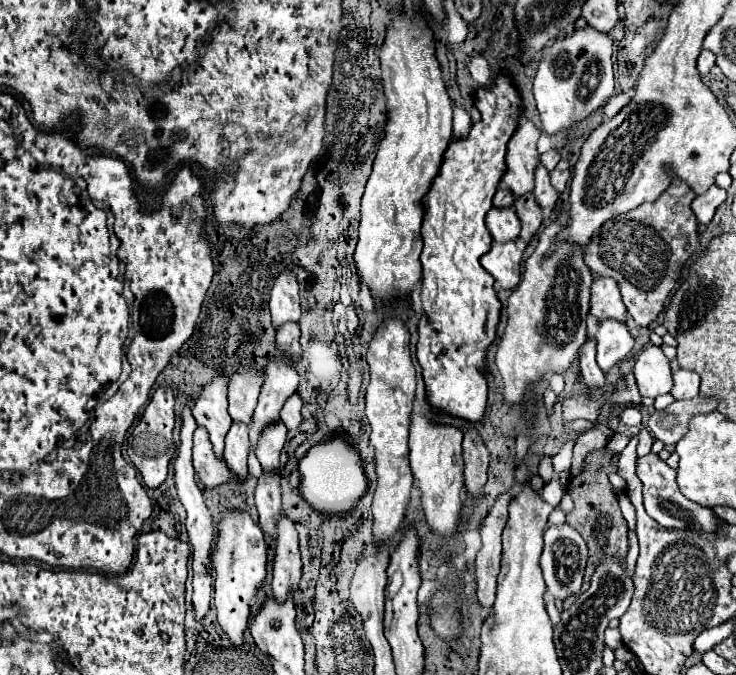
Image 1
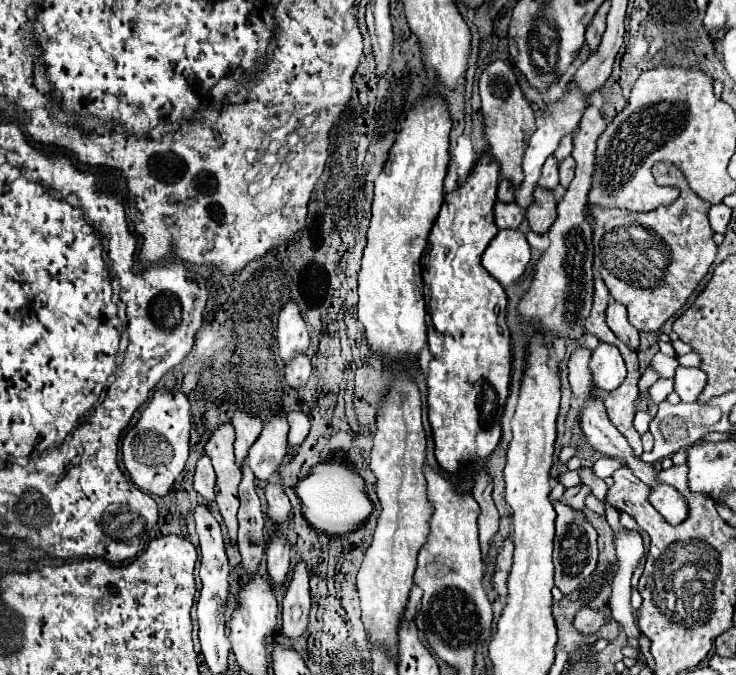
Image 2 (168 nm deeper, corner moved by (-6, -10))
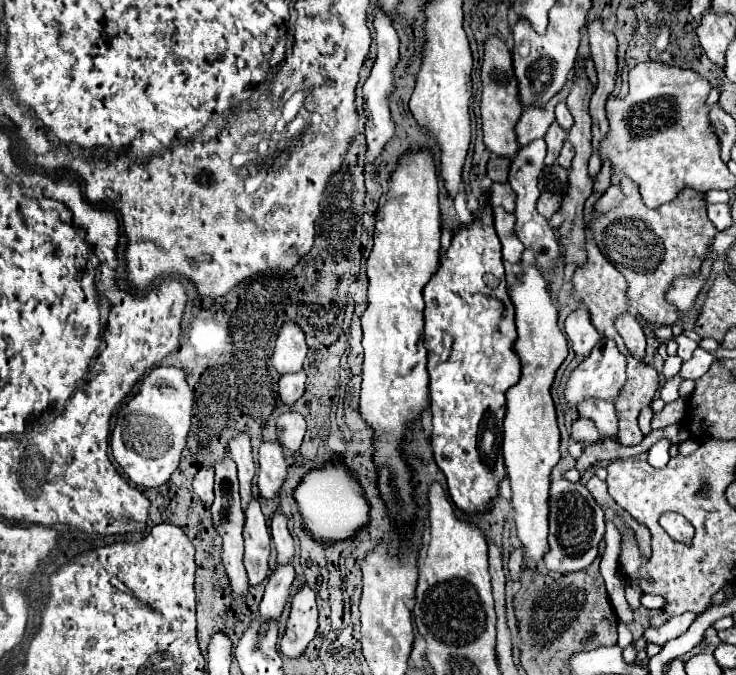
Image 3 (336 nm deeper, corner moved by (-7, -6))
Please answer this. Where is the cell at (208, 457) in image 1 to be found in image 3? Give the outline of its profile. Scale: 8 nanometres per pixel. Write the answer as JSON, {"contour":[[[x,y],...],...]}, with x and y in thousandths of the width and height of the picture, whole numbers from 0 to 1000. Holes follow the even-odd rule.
{"contour":[[[274,692],[266,707],[264,707],[264,727],[277,745],[288,745],[291,739],[291,695],[288,692]]]}

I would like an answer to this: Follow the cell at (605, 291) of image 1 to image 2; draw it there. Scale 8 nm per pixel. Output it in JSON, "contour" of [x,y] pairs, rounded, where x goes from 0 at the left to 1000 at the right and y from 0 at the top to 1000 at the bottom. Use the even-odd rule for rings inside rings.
{"contour":[[[838,446],[827,449],[827,455],[825,455],[825,481],[852,514],[865,520],[868,490],[852,476],[852,458],[844,449],[838,449]]]}

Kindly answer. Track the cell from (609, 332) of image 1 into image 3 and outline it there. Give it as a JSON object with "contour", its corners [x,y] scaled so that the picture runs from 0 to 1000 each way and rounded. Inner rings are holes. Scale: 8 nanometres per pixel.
{"contour":[[[815,502],[810,508],[810,514],[804,517],[802,529],[793,532],[777,550],[774,564],[769,570],[769,594],[777,603],[783,603],[796,588],[813,588],[813,591],[834,594],[840,579],[842,579],[842,573],[848,570],[848,561],[851,561],[851,532],[848,532],[848,526],[840,520],[840,514],[837,514],[837,508],[832,502]]]}

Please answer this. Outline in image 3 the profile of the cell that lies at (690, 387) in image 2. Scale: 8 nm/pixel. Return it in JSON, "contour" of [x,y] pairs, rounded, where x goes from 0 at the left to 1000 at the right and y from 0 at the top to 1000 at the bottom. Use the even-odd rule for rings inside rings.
{"contour":[[[946,517],[943,526],[940,526],[940,532],[927,535],[924,559],[927,559],[927,561],[940,561],[940,564],[946,564],[946,561],[951,561],[951,559],[965,547],[967,538],[970,538],[970,529],[967,529],[962,520]]]}

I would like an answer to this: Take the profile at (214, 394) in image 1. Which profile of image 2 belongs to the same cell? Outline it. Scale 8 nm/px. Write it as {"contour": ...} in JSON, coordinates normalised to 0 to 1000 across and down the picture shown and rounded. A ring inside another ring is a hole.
{"contour":[[[306,627],[292,636],[287,644],[284,656],[279,659],[279,671],[287,680],[287,689],[295,701],[295,716],[292,716],[292,733],[295,733],[295,751],[298,760],[306,772],[314,807],[322,804],[322,754],[325,754],[325,739],[322,739],[322,719],[327,713],[327,695],[319,689],[317,677],[317,630]]]}

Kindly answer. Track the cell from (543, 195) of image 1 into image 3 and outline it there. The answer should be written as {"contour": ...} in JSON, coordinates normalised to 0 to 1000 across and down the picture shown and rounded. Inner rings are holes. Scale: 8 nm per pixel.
{"contour":[[[750,182],[750,188],[745,191],[742,197],[742,215],[745,215],[745,227],[742,227],[742,244],[747,247],[750,241],[755,241],[758,230],[761,230],[761,221],[764,221],[764,212],[769,206],[769,194],[758,185],[758,182]]]}

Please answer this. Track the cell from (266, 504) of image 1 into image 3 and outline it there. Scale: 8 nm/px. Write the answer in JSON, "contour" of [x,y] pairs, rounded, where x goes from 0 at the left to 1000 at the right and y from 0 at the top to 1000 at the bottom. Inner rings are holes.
{"contour":[[[378,834],[370,852],[364,855],[364,867],[359,876],[359,884],[353,890],[353,911],[359,920],[378,917],[386,905],[386,896],[391,890],[394,867],[399,861],[399,840],[397,834]]]}

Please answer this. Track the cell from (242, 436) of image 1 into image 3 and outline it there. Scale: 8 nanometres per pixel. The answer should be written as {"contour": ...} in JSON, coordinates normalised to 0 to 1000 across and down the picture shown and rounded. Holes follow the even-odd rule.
{"contour":[[[351,736],[340,739],[334,751],[332,778],[332,840],[340,867],[351,867],[364,855],[364,825],[367,825],[367,790],[361,781],[361,766],[356,763]]]}

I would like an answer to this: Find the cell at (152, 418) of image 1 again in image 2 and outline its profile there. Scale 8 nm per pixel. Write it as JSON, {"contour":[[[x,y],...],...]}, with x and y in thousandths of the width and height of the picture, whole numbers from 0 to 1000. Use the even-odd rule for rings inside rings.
{"contour":[[[213,576],[194,606],[183,633],[178,633],[164,656],[167,689],[175,701],[175,710],[197,730],[227,733],[238,710],[251,692],[257,677],[257,591],[243,576]]]}

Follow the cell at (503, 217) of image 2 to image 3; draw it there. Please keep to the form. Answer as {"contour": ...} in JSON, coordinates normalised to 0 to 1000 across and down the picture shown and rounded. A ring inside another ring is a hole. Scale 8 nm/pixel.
{"contour":[[[668,271],[663,292],[666,292],[668,307],[682,307],[685,313],[698,316],[698,292],[701,289],[690,271]]]}

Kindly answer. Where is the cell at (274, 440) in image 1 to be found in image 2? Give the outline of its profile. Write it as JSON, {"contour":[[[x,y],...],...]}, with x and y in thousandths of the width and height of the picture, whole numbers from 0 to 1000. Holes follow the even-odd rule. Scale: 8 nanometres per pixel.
{"contour":[[[365,716],[360,724],[360,733],[363,733],[363,745],[365,745],[363,766],[371,772],[374,781],[385,778],[395,760],[395,745],[393,745],[382,716]]]}

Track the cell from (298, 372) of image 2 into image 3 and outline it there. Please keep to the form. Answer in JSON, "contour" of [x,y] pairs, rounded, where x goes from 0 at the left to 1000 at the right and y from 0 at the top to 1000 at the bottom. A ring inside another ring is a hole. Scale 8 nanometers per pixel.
{"contour":[[[405,550],[405,553],[389,553],[380,559],[378,564],[380,570],[380,588],[386,597],[399,597],[402,591],[408,591],[413,585],[413,570],[416,570],[416,553]]]}

